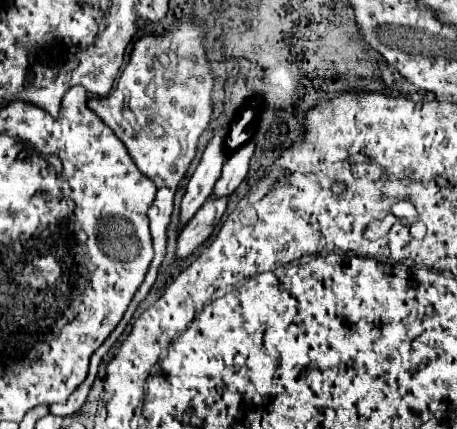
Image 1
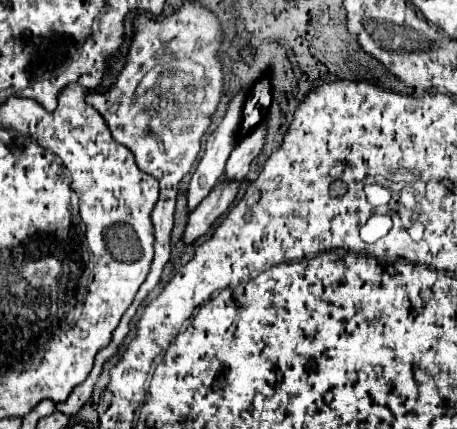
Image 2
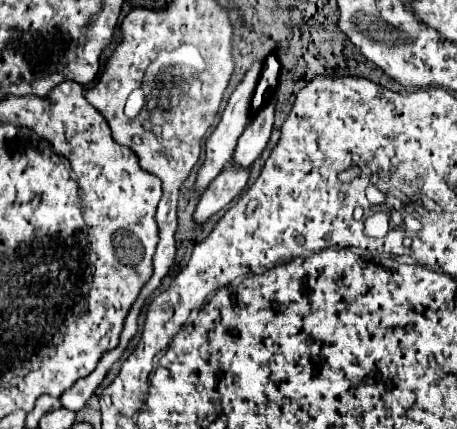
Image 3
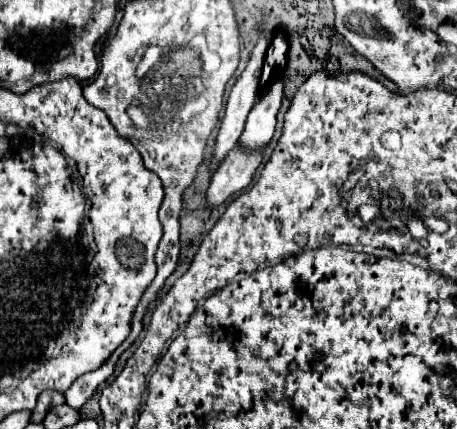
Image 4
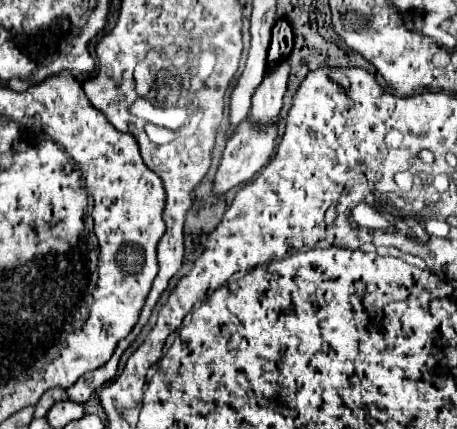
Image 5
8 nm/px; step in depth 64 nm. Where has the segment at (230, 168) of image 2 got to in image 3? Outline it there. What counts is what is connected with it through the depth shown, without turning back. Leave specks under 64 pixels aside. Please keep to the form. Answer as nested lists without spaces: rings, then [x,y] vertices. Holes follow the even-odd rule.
[[[272,96],[272,104],[266,104],[264,108],[260,108],[260,112],[256,112],[256,116],[252,116],[248,126],[244,128],[232,158],[238,166],[244,166],[244,168],[250,166],[266,148],[272,134],[274,110],[276,110],[276,96]]]

